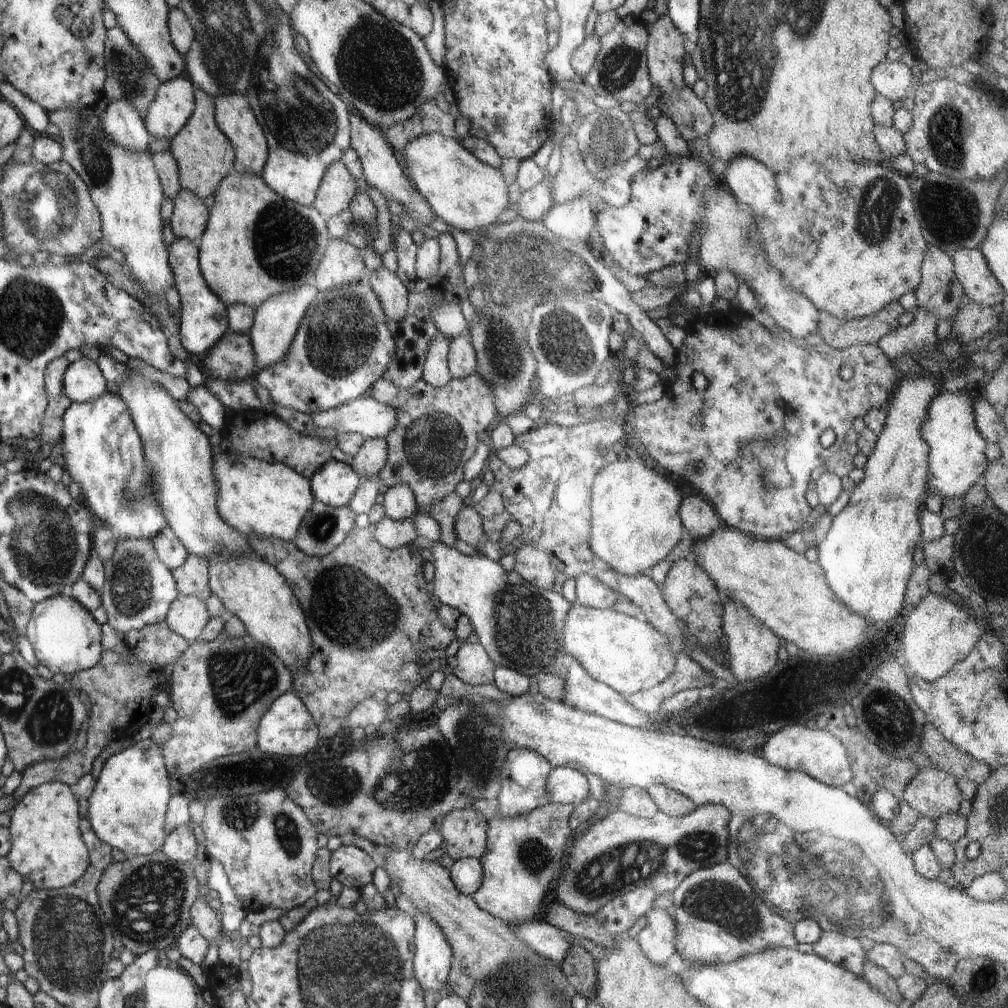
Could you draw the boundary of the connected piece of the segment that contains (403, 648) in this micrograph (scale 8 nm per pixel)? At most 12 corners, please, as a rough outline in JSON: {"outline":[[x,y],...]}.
{"outline":[[357,526],[323,557],[248,536],[314,644],[294,692],[320,739],[410,695],[456,632],[412,544]]}

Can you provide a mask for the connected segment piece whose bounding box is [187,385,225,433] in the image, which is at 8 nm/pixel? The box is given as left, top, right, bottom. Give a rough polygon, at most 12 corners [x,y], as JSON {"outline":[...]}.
{"outline":[[206,386],[191,388],[187,400],[202,421],[221,433],[225,406]]}

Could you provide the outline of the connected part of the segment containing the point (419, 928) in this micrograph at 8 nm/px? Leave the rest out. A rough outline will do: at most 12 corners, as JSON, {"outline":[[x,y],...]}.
{"outline":[[426,910],[415,916],[414,978],[447,990],[453,952]]}

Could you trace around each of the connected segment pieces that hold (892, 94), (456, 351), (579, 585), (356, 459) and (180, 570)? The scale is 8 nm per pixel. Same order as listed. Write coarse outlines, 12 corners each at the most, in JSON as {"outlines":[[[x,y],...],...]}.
{"outlines":[[[882,61],[872,70],[872,86],[892,102],[912,87],[905,63]],[[468,336],[450,340],[448,366],[453,378],[479,370]],[[588,576],[575,580],[576,603],[612,609],[620,599],[615,589]],[[386,438],[365,439],[351,467],[360,480],[378,477],[388,459]],[[187,554],[171,570],[180,593],[210,596],[206,558]]]}

